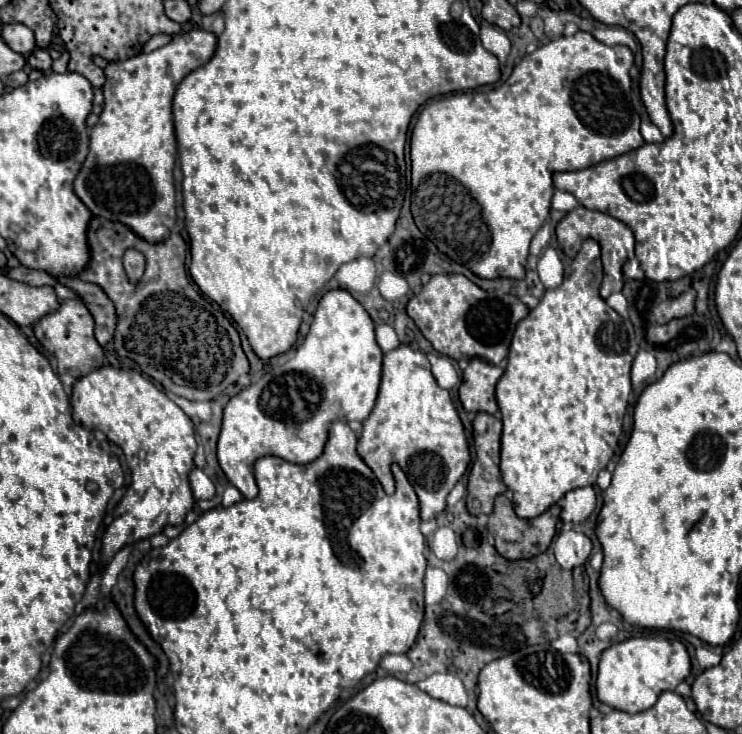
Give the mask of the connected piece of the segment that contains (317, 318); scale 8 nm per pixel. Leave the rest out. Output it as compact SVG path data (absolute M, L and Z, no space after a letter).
M329 290L317 306L311 328L295 356L281 368L263 374L261 380L237 396L233 396L223 412L223 428L217 440L217 460L227 480L245 496L255 498L258 487L253 478L253 464L263 456L279 456L293 464L309 464L321 456L327 442L327 430L335 420L359 420L363 422L379 392L383 352L375 342L375 326L365 308L347 290Z

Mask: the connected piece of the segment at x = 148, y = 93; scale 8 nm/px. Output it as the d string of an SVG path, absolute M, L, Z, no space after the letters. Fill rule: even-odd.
M189 30L149 54L105 66L103 112L91 128L89 154L73 182L77 198L93 216L121 222L147 242L163 242L169 236L175 224L173 166L177 158L171 102L181 78L209 62L215 48L217 38L211 32Z

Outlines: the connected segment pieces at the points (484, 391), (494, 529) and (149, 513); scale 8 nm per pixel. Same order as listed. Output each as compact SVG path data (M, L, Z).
M471 358L463 372L463 382L459 386L459 400L467 412L487 412L497 414L495 384L503 370L481 358Z
M501 494L495 498L495 510L493 514L489 514L489 532L491 536L495 538L495 550L503 556L503 558L509 558L509 560L521 560L521 558L533 558L533 556L539 556L543 554L555 532L557 532L557 522L559 522L559 512L561 508L557 504L553 504L545 514L537 516L537 518L531 518L531 520L523 520L523 518L517 518L517 514L513 512L513 504L511 500Z
M103 366L83 378L79 378L73 386L71 394L72 418L83 426L91 426L101 430L111 442L115 442L127 460L131 470L131 484L113 512L113 520L103 534L101 558L99 566L107 566L111 558L127 544L135 544L143 538L151 538L159 534L165 526L181 526L185 522L187 510L193 506L193 492L189 486L189 472L195 468L193 456L197 450L195 430L189 416L171 402L161 388L157 388L147 376L137 370L121 370L113 366Z

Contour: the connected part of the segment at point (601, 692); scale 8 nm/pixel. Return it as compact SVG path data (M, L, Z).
M629 638L611 644L599 658L595 690L599 702L635 714L651 708L661 692L675 690L689 676L691 660L679 640L665 638Z

